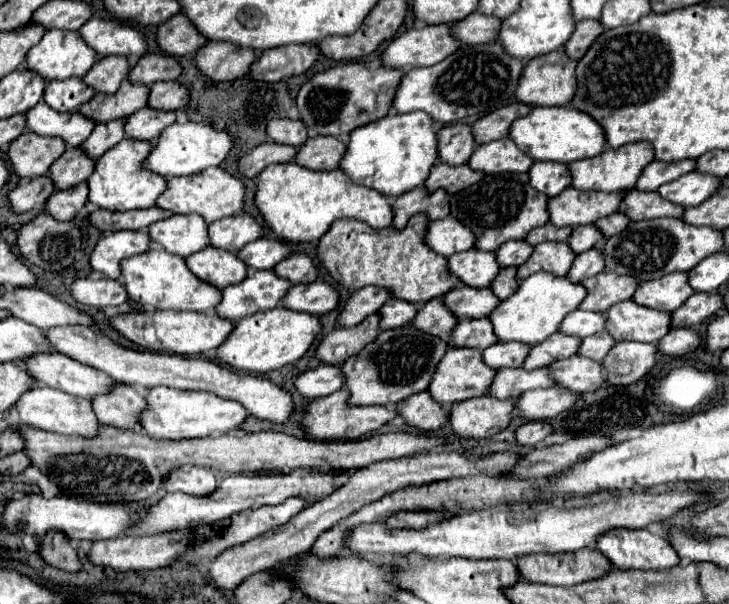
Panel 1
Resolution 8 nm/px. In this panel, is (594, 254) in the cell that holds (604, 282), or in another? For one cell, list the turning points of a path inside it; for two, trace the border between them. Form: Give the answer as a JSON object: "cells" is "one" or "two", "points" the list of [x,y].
{"cells":"two","points":[[580,283],[582,280],[591,278],[592,276],[596,276],[596,274],[600,274],[600,272],[605,271]]}

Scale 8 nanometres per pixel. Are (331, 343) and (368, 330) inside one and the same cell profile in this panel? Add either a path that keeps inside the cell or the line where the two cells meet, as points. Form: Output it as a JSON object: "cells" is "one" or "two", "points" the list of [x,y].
{"cells":"one","points":[[350,334]]}

